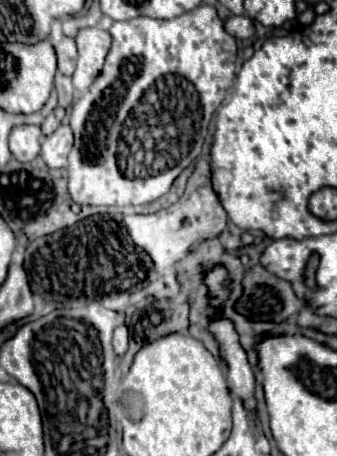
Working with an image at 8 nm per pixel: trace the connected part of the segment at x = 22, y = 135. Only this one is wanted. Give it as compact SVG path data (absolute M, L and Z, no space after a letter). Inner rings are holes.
M33 124L15 126L9 136L9 150L19 162L31 162L39 154L41 128Z

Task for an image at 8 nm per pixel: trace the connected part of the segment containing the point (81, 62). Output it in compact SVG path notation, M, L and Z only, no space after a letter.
M83 28L75 36L75 42L77 42L79 58L71 78L73 78L73 86L79 92L85 92L101 72L107 50L111 46L111 36L99 28Z

